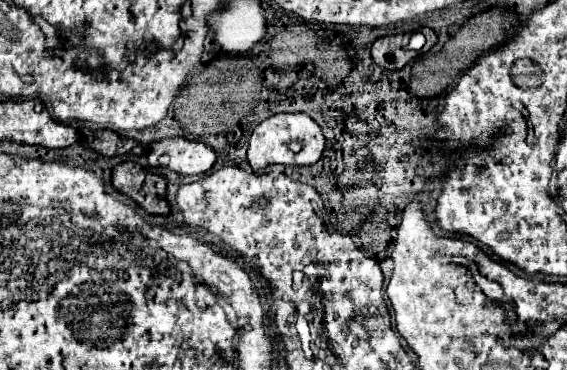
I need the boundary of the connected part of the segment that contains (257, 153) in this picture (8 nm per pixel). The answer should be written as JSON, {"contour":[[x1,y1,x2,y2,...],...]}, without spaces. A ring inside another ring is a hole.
{"contour":[[278,113,268,119,264,119,252,133,250,137,250,147,248,147,248,163,252,165,254,171,264,169,264,165,272,163,282,163,282,165,314,165,324,151,324,135,320,125,306,113],[292,141,302,143,302,149,298,153,292,153,288,145]]}

